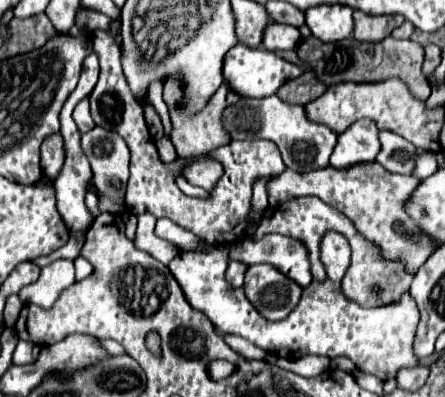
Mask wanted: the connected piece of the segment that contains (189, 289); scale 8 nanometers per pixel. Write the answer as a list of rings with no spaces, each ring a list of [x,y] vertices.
[[[326,233],[320,245],[320,257],[326,267],[326,279],[312,281],[310,287],[304,289],[298,307],[282,321],[264,319],[246,299],[244,289],[234,289],[226,281],[224,273],[230,259],[228,247],[224,245],[210,253],[180,251],[168,267],[182,287],[186,301],[196,311],[202,311],[220,333],[240,335],[278,357],[294,359],[296,355],[310,353],[326,355],[330,359],[348,357],[360,371],[372,373],[382,381],[396,377],[402,367],[418,365],[418,357],[414,355],[414,335],[420,321],[420,311],[410,291],[402,293],[398,303],[388,303],[386,307],[360,307],[358,303],[346,299],[340,287],[340,281],[350,265],[348,241],[340,233]]]

